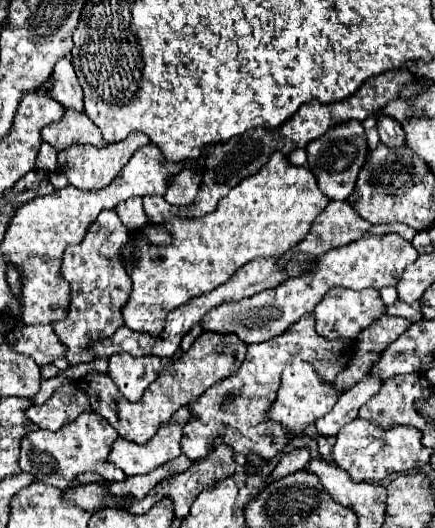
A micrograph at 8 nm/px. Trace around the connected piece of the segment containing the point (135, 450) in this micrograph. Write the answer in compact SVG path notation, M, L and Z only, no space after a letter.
M185 406L179 408L173 414L175 424L159 426L157 434L145 444L135 444L135 442L117 438L111 446L109 462L121 468L125 476L147 474L149 470L171 462L181 454L181 432L183 432L183 424L189 422L189 418L191 418L189 408Z

